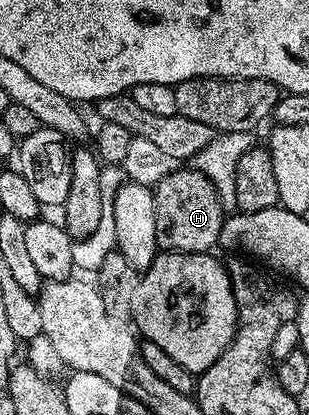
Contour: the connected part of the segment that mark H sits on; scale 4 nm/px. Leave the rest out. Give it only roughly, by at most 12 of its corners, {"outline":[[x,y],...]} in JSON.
{"outline":[[176,168],[155,191],[160,251],[219,246],[225,211],[217,188]]}

